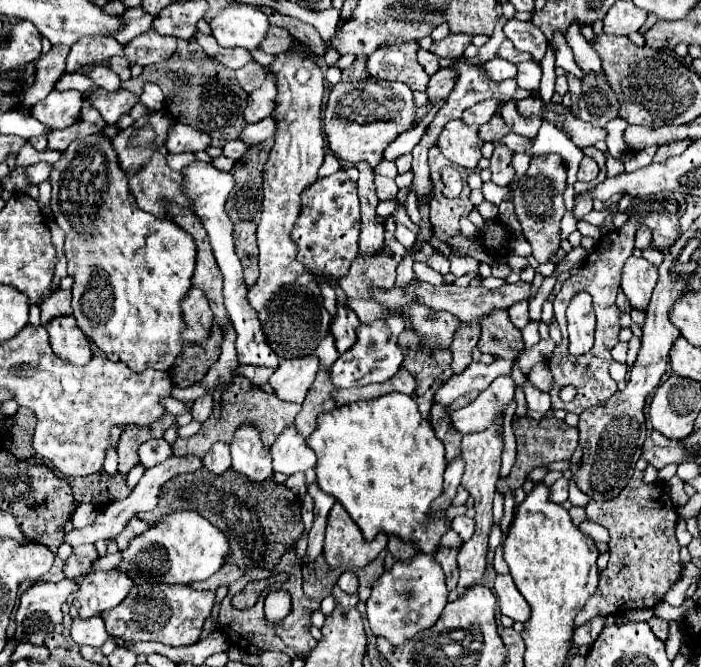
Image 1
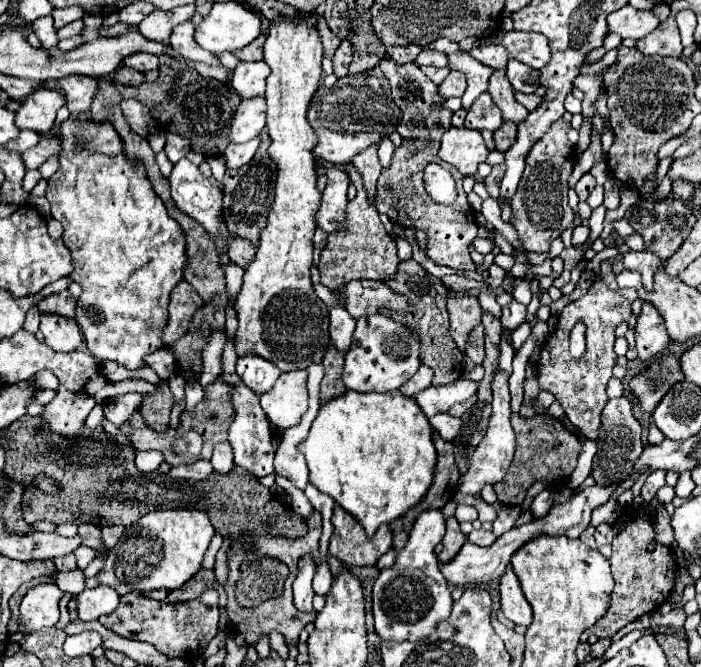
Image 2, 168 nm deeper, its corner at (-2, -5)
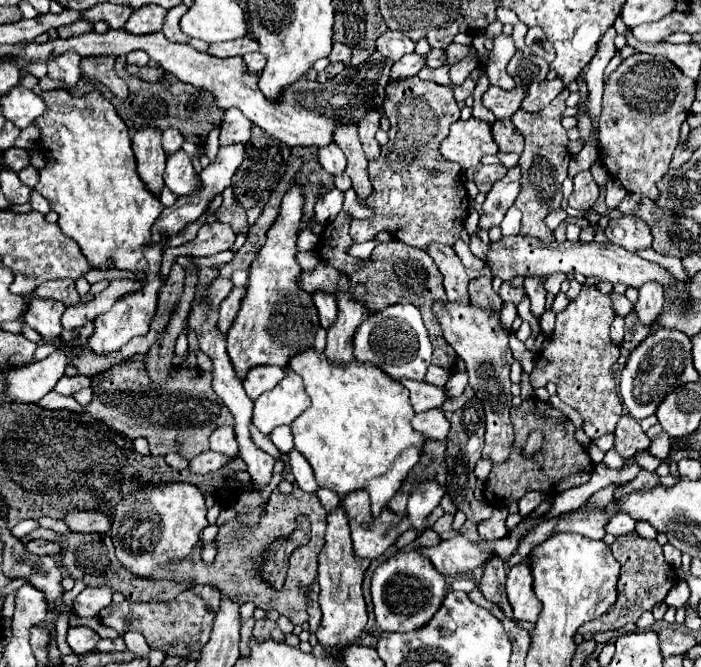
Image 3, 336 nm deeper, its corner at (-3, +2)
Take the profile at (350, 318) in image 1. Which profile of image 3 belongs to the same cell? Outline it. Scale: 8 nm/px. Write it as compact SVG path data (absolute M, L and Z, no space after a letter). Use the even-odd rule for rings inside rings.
M313 292L313 300L315 300L317 312L319 312L319 322L327 330L335 322L337 300L333 294L327 294L327 292Z

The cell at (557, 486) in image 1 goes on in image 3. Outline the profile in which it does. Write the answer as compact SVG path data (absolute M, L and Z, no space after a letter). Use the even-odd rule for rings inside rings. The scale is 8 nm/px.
M527 492L527 494L521 496L519 502L517 502L517 506L519 506L519 514L521 514L521 516L531 514L543 500L545 500L545 496L541 496L539 492Z

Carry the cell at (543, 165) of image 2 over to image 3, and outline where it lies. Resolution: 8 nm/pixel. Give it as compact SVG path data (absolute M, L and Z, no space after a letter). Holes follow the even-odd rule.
M565 88L551 104L547 104L539 112L525 112L517 110L511 116L511 122L515 128L523 134L525 138L525 150L519 158L519 168L521 168L521 194L517 196L515 206L523 212L523 222L521 222L521 234L523 236L535 236L545 242L553 242L551 230L545 226L545 216L549 210L559 208L563 194L561 194L561 184L567 178L567 166L569 166L569 152L567 152L567 130L561 126L561 112L565 110L565 100L571 92Z

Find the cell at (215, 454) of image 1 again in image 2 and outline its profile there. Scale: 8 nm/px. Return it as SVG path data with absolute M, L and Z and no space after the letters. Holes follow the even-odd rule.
M222 441L214 447L214 455L210 459L214 471L218 473L228 473L232 467L234 467L234 461L232 461L232 447L228 441Z

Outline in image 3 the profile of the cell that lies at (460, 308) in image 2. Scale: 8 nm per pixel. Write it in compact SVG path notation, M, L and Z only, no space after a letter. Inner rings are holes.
M431 244L431 248L427 248L427 254L435 260L439 272L443 274L443 286L447 292L447 300L469 302L469 294L467 294L469 276L461 260L453 252L453 248L447 244Z

